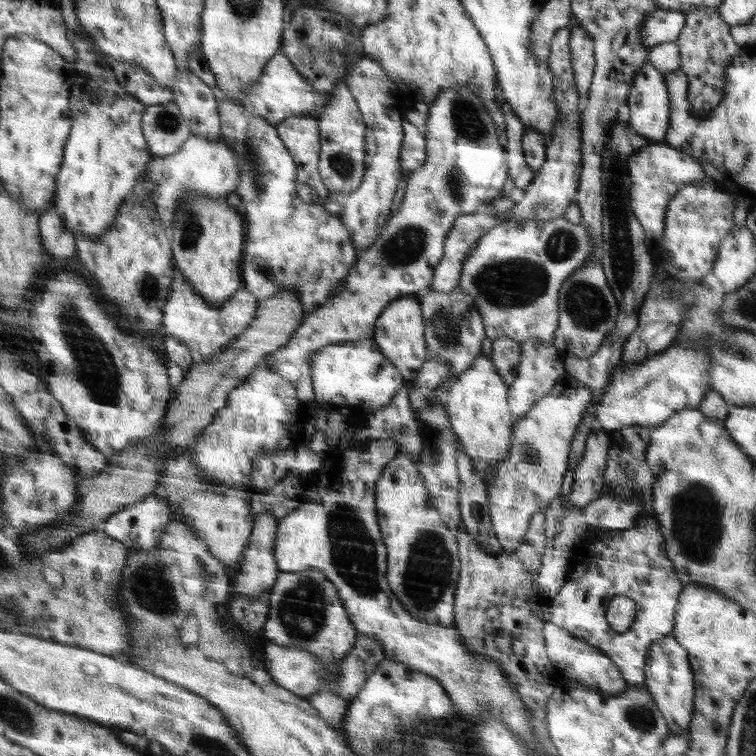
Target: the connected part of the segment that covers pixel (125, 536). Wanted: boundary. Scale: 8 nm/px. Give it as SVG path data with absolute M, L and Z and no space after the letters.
M156 494L132 504L110 516L102 526L104 532L133 550L150 550L160 542L170 522L170 509Z

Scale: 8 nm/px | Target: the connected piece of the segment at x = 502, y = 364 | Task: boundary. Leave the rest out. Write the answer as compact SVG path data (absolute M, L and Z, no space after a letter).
M502 336L492 342L490 358L495 362L498 373L506 384L512 384L520 370L520 348L517 340L512 337Z

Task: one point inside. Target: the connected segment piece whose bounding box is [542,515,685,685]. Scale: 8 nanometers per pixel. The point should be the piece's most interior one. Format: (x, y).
(638, 567)

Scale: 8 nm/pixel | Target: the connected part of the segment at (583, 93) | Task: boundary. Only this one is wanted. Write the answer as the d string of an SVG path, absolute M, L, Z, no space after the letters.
M570 27L570 58L573 60L574 76L577 77L578 96L581 97L581 102L578 102L578 108L583 111L586 108L589 96L589 88L593 79L595 68L595 54L592 37L586 29L578 27Z

